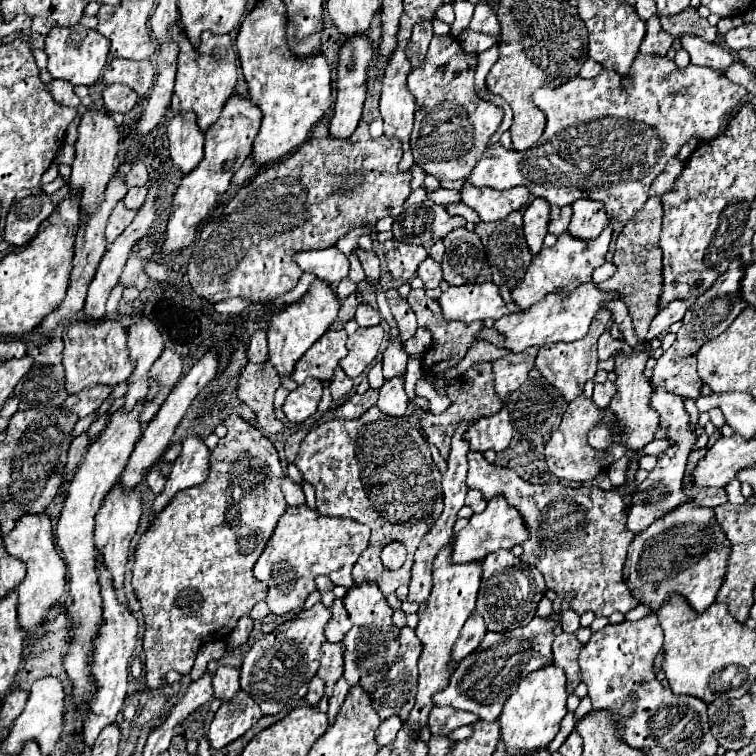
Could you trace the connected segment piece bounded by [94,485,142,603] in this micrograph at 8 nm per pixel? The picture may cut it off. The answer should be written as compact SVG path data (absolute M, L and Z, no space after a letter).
M118 485L106 495L106 501L102 503L98 515L96 515L96 527L94 527L94 545L100 555L100 559L106 563L106 569L112 573L112 585L116 589L116 595L122 603L126 603L124 595L124 571L128 563L128 547L130 541L138 529L138 521L142 515L142 501L136 489L132 491L120 491Z

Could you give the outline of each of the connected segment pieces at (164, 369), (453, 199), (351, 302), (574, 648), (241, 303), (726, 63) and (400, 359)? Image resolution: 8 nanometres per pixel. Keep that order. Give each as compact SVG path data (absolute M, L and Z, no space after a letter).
M164 349L160 359L154 363L150 371L150 379L158 383L158 387L174 387L182 377L182 359L178 353Z
M440 187L440 189L436 189L436 191L428 191L428 199L432 199L434 203L438 203L438 205L450 205L450 203L460 203L462 199L458 199L458 195L460 195L460 191L456 191L456 189L444 189L444 187Z
M352 293L350 297L346 297L346 299L342 301L342 305L340 305L340 313L338 313L336 323L334 323L330 329L342 329L344 323L354 317L354 311L356 311L356 307L358 307L360 303L362 303L362 297L360 297L358 293Z
M560 633L552 645L554 665L558 665L568 677L568 685L566 685L568 693L572 693L580 683L580 667L578 667L580 647L582 643L576 639L574 633Z
M236 297L230 301L224 301L224 303L216 303L214 307L216 307L216 311L218 313L224 313L224 315L236 315L236 313L240 313L244 307L248 307L252 302L248 301L248 299L240 299L240 297Z
M684 35L682 47L688 51L694 65L710 67L718 73L724 73L734 63L734 55L728 49L722 49L716 43L706 43L704 39L694 35Z
M400 339L390 341L384 351L384 379L392 379L394 375L404 377L406 363L408 363L408 355L402 349L402 341Z

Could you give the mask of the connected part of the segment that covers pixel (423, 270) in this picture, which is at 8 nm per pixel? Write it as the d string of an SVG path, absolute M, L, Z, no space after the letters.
M428 257L428 259L418 267L416 275L424 281L424 289L434 289L434 287L438 287L440 281L442 281L442 269L440 269L440 263L436 263L434 259Z

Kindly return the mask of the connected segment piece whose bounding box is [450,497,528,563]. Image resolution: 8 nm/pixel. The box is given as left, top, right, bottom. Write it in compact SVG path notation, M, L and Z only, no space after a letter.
M494 497L488 501L488 507L482 513L472 515L468 525L454 537L452 541L452 561L454 563L470 563L482 561L488 553L498 549L510 549L512 545L520 545L528 539L528 531L520 513L506 503L504 497Z

